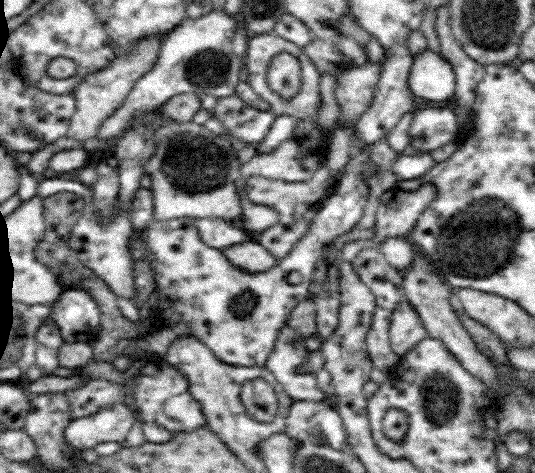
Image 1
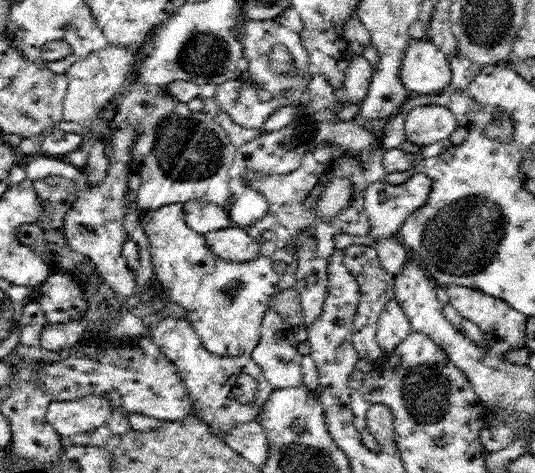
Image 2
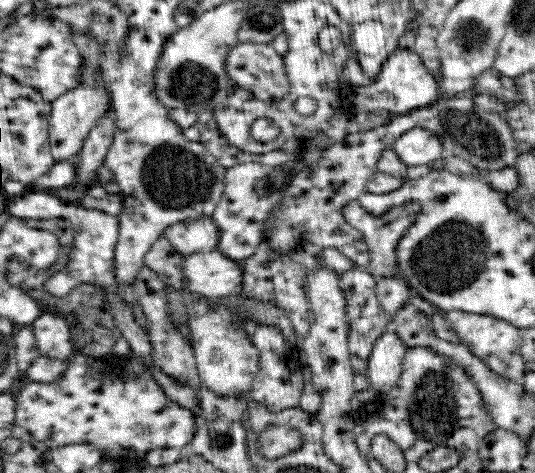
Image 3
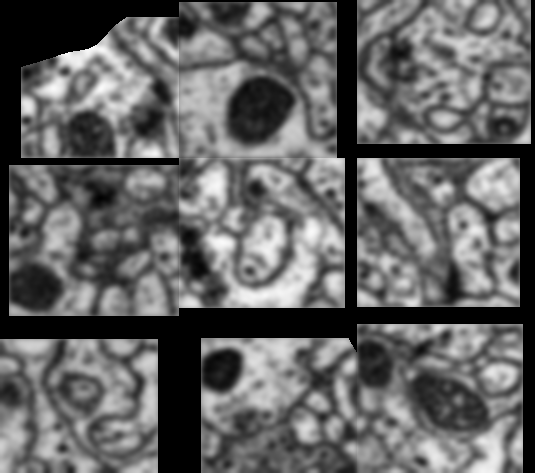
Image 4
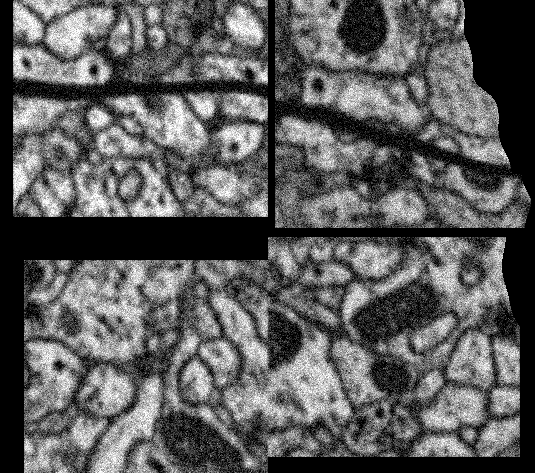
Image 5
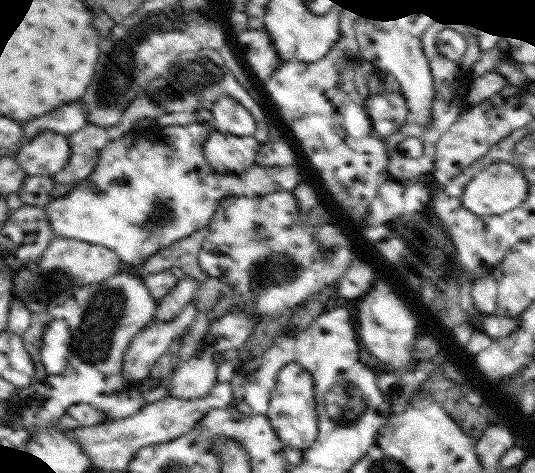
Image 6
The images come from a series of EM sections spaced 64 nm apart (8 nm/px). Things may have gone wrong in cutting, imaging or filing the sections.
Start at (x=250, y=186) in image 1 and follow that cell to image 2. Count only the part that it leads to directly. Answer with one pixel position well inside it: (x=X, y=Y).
(x=293, y=198)

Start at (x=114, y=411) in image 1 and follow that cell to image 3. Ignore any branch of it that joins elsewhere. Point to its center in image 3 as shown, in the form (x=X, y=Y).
(x=70, y=459)

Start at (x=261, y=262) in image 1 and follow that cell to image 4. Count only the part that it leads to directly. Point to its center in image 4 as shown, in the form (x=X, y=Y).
(x=497, y=183)

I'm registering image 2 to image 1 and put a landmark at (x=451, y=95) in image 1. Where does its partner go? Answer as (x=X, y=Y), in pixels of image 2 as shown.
(x=447, y=91)

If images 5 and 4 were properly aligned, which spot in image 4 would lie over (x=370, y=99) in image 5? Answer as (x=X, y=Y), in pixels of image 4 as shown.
(x=303, y=208)

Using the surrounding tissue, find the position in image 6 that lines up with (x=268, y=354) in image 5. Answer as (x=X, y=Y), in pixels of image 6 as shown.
(x=154, y=196)

